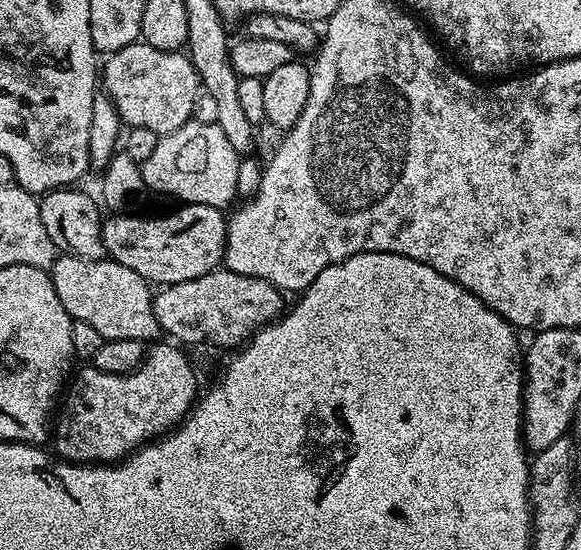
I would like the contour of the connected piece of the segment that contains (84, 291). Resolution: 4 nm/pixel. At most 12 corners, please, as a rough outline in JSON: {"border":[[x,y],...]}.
{"border":[[58,255],[64,311],[103,341],[159,336],[151,282],[109,259]]}

